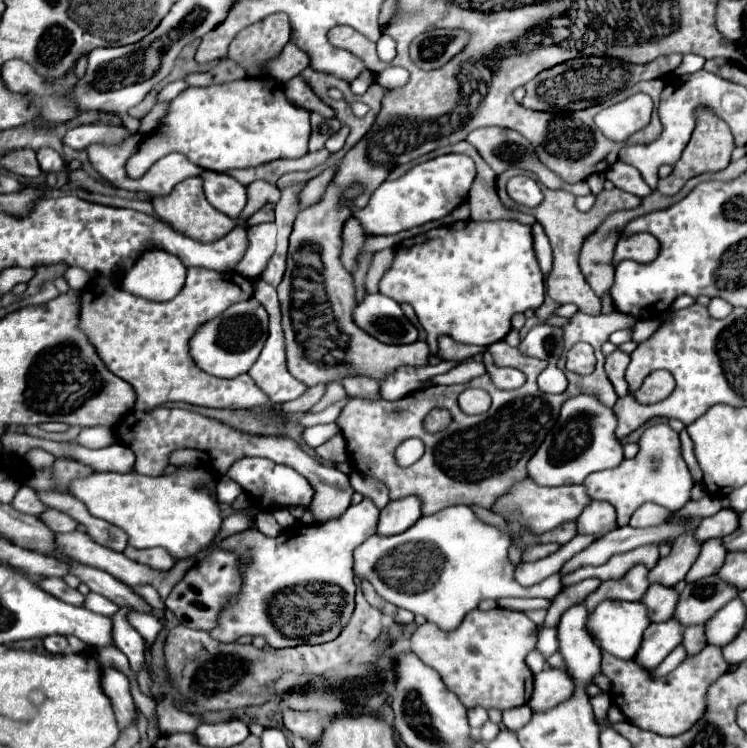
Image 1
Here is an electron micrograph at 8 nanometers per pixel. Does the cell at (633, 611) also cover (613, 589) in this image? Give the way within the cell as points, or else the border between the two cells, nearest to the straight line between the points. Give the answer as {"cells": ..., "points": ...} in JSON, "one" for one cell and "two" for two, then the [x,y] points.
{"cells":"two","points":[[589,612],[595,611],[597,605],[599,605],[599,603],[603,601],[640,601]]}

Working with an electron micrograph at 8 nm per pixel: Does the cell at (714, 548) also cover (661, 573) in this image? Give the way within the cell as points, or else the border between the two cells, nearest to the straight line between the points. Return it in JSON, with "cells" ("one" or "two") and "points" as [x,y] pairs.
{"cells":"two","points":[[685,580],[688,570],[690,570],[692,564],[696,561],[696,558],[700,553],[701,543]]}

